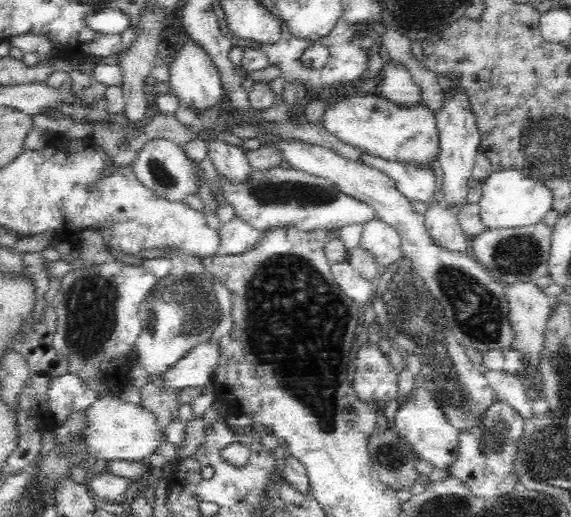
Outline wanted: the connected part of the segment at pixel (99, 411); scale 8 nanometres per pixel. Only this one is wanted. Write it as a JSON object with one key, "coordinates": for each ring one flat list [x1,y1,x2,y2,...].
{"coordinates":[[100,391,97,399,89,406,90,415,89,442,92,456,108,462,122,460,126,462,148,461,149,457,160,448,166,436,154,411,142,408,139,404,122,400,118,392]]}

